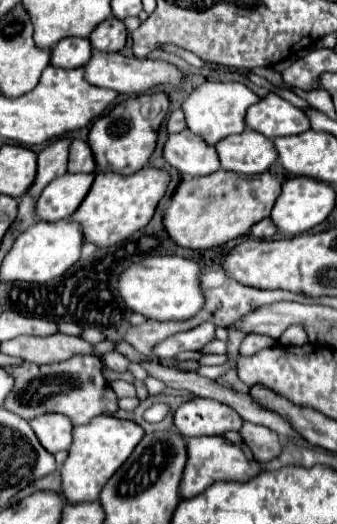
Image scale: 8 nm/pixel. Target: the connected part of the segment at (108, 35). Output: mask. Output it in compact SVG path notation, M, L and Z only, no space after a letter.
M110 17L106 21L102 21L92 33L90 33L90 43L92 43L92 49L94 51L100 51L100 53L118 53L124 43L126 43L126 27L122 21Z

